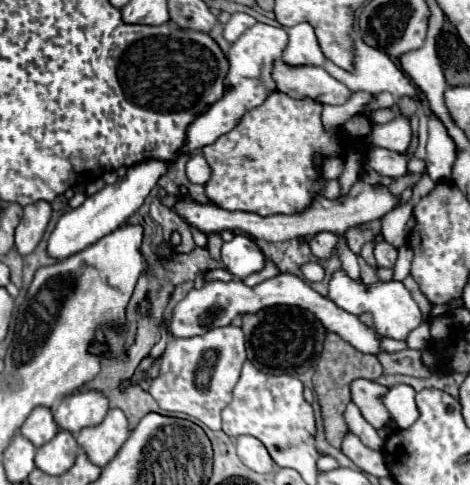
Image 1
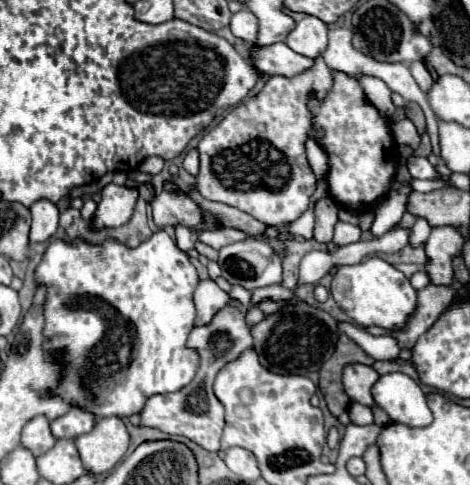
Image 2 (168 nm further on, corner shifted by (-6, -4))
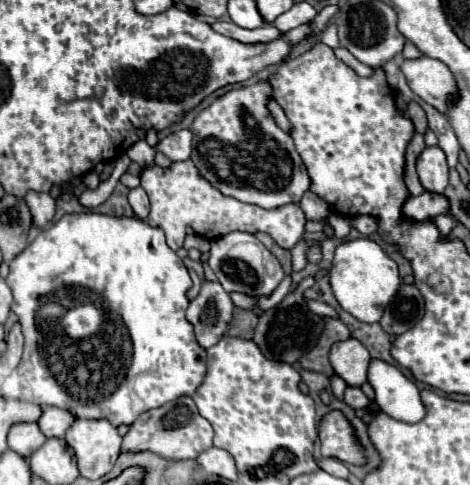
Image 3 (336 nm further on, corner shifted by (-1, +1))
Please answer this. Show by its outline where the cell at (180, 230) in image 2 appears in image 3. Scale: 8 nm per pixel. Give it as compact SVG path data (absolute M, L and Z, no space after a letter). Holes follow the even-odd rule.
M191 160L185 162L173 162L171 168L163 170L157 164L147 166L141 172L141 186L147 190L151 198L151 214L147 222L151 226L157 226L165 232L167 244L173 250L179 250L183 246L183 240L187 236L187 228L191 226L199 236L213 240L217 236L229 234L233 230L241 232L267 232L281 248L291 250L305 234L305 214L297 204L285 204L275 210L263 210L253 204L239 202L235 198L223 196L219 190L215 190L205 178L201 178L193 166Z

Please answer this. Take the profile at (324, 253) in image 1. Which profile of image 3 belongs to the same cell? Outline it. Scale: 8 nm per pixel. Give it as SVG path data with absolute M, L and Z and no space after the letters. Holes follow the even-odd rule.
M311 190L303 194L299 206L305 212L307 220L313 220L313 222L321 222L321 220L325 220L331 214L327 202L321 196L317 196L315 192L311 192Z

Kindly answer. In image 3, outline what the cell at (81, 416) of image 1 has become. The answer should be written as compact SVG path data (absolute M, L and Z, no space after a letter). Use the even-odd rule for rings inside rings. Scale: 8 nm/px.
M45 408L45 412L39 418L39 428L47 438L65 438L65 430L69 430L73 422L75 418L67 410Z

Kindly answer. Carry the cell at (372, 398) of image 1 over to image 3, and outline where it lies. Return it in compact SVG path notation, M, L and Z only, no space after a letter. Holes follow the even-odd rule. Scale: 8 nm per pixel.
M349 338L345 342L333 344L331 352L329 352L329 360L331 360L331 366L333 366L335 374L347 386L361 388L365 384L371 356L359 340Z

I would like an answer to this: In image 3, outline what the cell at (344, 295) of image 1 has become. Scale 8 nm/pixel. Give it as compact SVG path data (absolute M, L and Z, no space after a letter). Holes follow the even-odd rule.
M359 238L341 242L335 250L335 260L329 272L329 284L339 306L361 322L373 324L381 320L385 306L393 300L393 294L401 288L401 276L397 264L381 250L373 240Z

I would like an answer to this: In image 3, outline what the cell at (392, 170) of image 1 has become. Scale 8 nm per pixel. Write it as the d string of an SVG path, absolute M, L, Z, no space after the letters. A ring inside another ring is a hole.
M439 146L425 148L417 158L417 174L425 190L433 190L433 194L443 194L447 188L447 162L445 154Z

